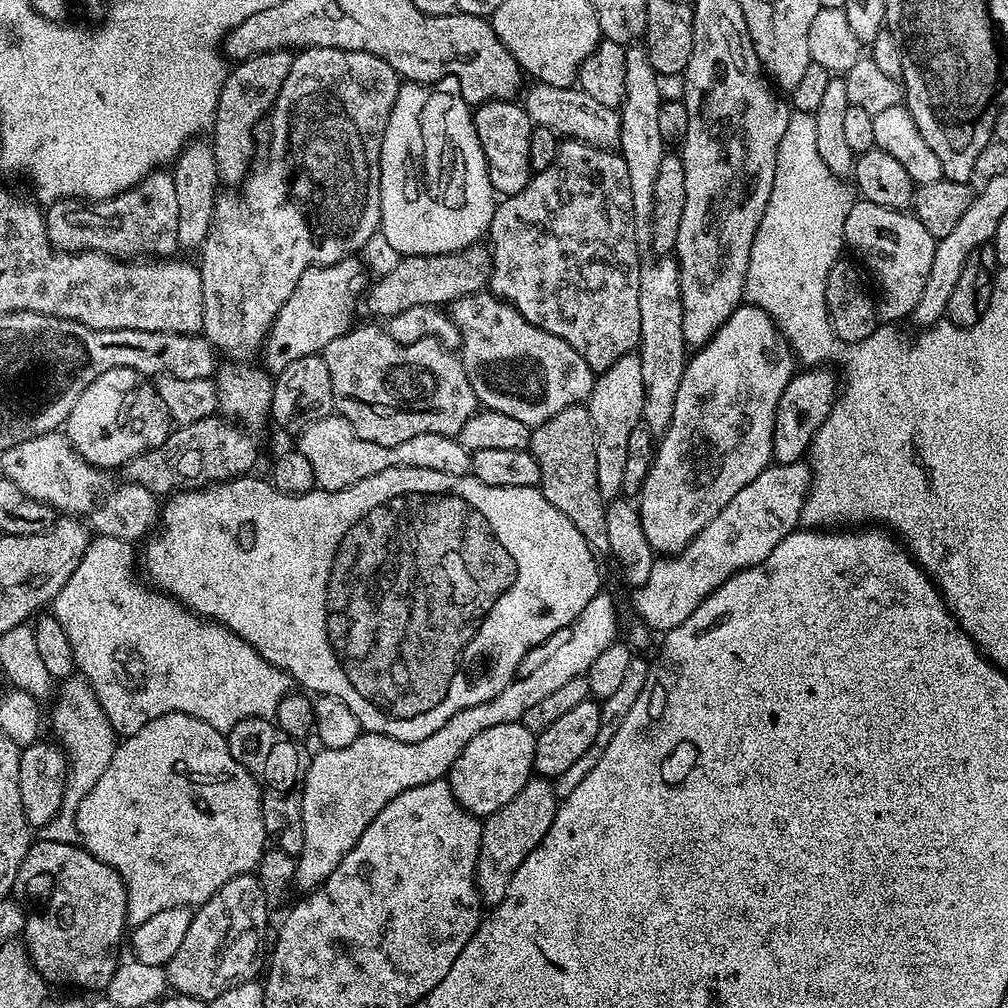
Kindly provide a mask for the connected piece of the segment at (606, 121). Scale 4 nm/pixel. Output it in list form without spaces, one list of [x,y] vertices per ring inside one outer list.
[[[539,82],[532,84],[528,93],[523,93],[522,107],[531,118],[533,125],[546,126],[562,138],[581,140],[596,148],[615,149],[620,142],[620,113],[615,108],[602,106],[602,102],[590,98],[579,86],[563,88]]]

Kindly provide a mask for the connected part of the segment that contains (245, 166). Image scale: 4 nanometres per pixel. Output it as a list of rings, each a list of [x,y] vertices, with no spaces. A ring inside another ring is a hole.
[[[291,51],[267,52],[261,56],[251,56],[249,60],[239,61],[236,68],[224,77],[224,85],[220,91],[216,118],[211,125],[210,143],[216,159],[216,173],[228,186],[236,186],[243,181],[253,167],[252,155],[256,152],[256,123],[263,121],[272,111],[272,103],[282,90],[282,82],[286,82],[286,74],[290,74],[294,56]]]

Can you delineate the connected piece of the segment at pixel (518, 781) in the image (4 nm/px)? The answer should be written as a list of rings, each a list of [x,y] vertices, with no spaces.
[[[522,722],[490,726],[490,730],[482,730],[478,738],[470,738],[446,777],[460,807],[477,818],[483,818],[506,806],[506,802],[510,802],[510,798],[514,798],[514,794],[518,794],[534,775],[535,745],[536,736]]]

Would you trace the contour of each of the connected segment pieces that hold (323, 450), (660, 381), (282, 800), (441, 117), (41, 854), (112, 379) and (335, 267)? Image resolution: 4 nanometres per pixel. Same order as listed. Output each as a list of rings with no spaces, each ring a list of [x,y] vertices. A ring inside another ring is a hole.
[[[339,414],[327,416],[322,422],[314,422],[305,432],[299,433],[298,451],[310,458],[310,466],[314,469],[316,488],[325,492],[341,492],[343,488],[354,486],[374,474],[382,474],[382,470],[391,468],[429,468],[438,470],[442,474],[451,476],[469,475],[472,466],[472,457],[468,449],[460,445],[456,436],[443,436],[442,434],[418,434],[418,438],[410,438],[398,446],[378,446],[378,442],[366,442],[358,438],[354,426],[346,422]]]
[[[671,255],[652,258],[640,270],[638,290],[638,314],[640,315],[640,343],[638,355],[642,362],[644,383],[644,414],[642,422],[650,426],[653,437],[663,436],[674,415],[674,398],[678,398],[678,386],[684,377],[684,367],[690,359],[690,349],[682,334],[682,286],[680,266]]]
[[[248,716],[239,720],[226,734],[230,754],[260,785],[262,822],[267,839],[286,854],[297,857],[304,841],[302,822],[302,798],[304,797],[304,774],[309,761],[304,760],[301,741],[293,740],[271,719]]]
[[[405,83],[392,107],[392,113],[388,119],[388,125],[384,131],[384,141],[380,151],[380,226],[379,231],[386,234],[390,246],[405,256],[433,256],[434,254],[446,254],[447,252],[460,252],[471,244],[477,243],[487,233],[492,224],[492,215],[498,203],[498,193],[492,188],[490,174],[486,166],[486,158],[482,154],[482,146],[478,142],[476,127],[472,121],[473,109],[464,101],[459,91],[447,92],[444,86],[430,84]]]
[[[41,838],[37,844],[36,841],[29,843],[28,853],[14,878],[11,895],[25,911],[22,943],[28,950],[32,965],[40,971],[49,985],[69,984],[72,990],[107,989],[118,963],[115,948],[119,946],[123,936],[125,939],[128,924],[126,886],[113,868],[75,843],[63,844]]]
[[[129,368],[110,370],[106,374],[102,374],[102,378],[90,382],[90,386],[86,386],[82,390],[78,402],[74,402],[74,410],[70,410],[66,421],[66,435],[68,441],[72,443],[74,451],[87,464],[92,464],[101,470],[116,467],[119,469],[138,454],[156,448],[166,439],[169,431],[168,411],[160,395],[156,393],[155,383],[149,377],[141,376],[139,372]]]
[[[345,258],[337,264],[313,266],[302,274],[302,278],[298,278],[294,294],[290,294],[282,310],[278,310],[272,329],[264,340],[262,364],[269,373],[286,370],[286,366],[290,366],[290,362],[298,362],[298,358],[323,353],[334,338],[353,327],[356,303],[361,303],[370,284],[365,261],[356,259],[360,258]]]

